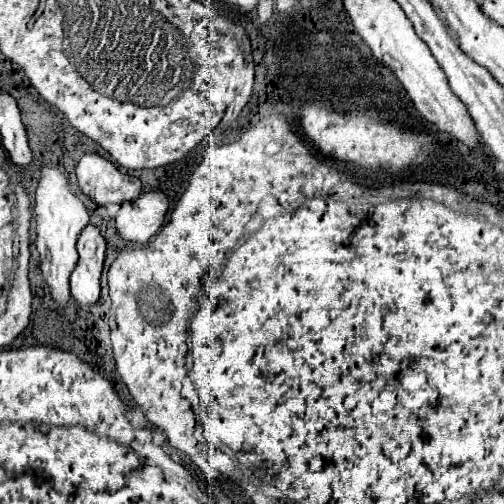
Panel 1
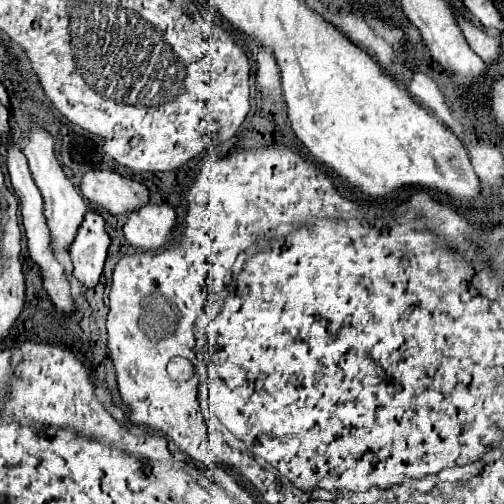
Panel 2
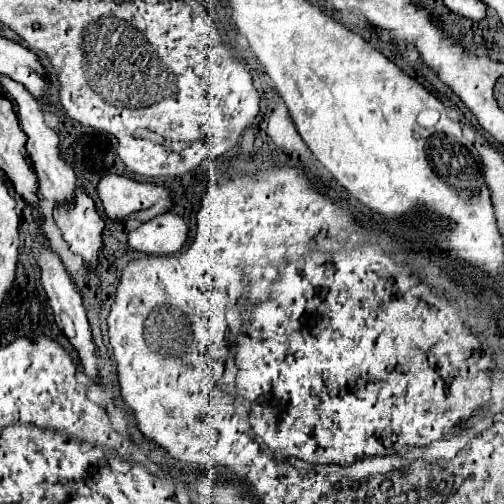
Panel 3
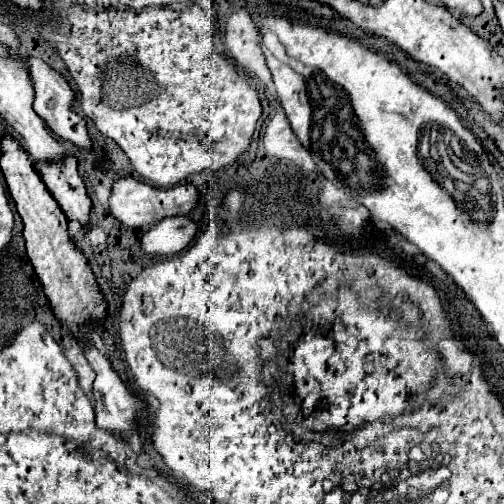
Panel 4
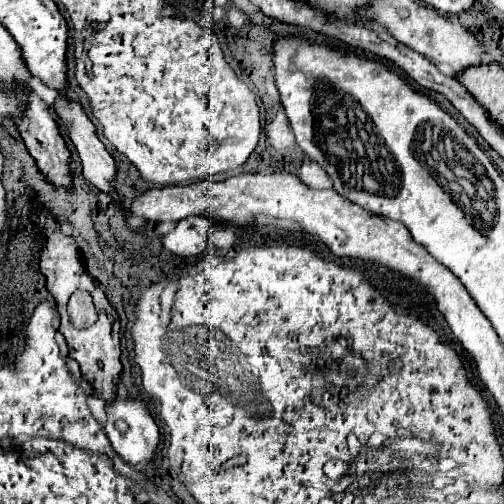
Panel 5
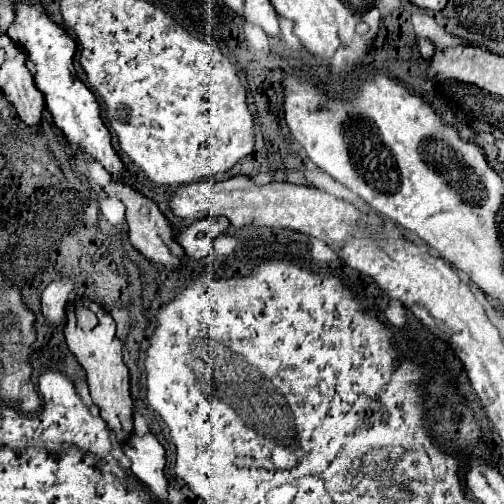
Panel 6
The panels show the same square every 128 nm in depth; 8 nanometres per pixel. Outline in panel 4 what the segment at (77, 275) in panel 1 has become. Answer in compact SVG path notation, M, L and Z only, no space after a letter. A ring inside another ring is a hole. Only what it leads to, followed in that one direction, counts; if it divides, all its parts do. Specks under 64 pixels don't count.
M68 154L60 164L36 164L34 168L42 176L48 192L54 196L62 212L68 216L68 220L78 220L80 224L86 224L90 220L90 208L92 202L86 194L86 186L78 174L76 158Z

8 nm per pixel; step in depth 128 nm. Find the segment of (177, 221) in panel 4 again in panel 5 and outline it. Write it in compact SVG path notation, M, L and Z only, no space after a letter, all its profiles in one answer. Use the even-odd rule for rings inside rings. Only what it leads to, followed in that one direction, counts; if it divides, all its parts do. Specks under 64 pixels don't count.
M202 216L184 218L178 222L178 226L172 232L162 236L162 244L180 258L200 256L206 250L208 230L210 230L208 218Z

